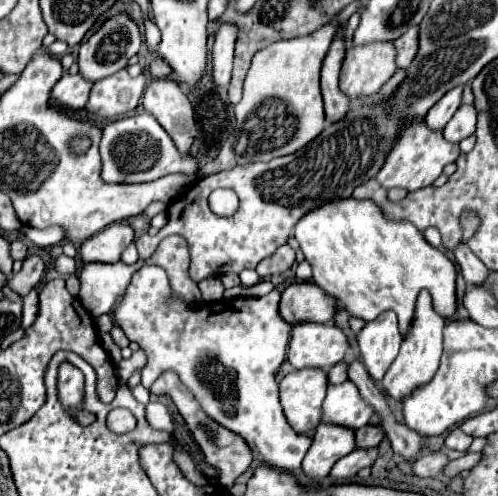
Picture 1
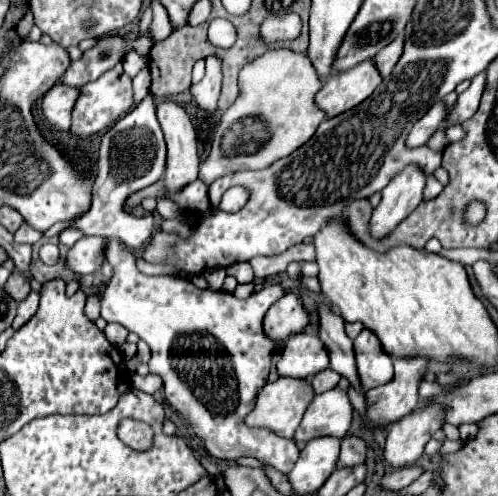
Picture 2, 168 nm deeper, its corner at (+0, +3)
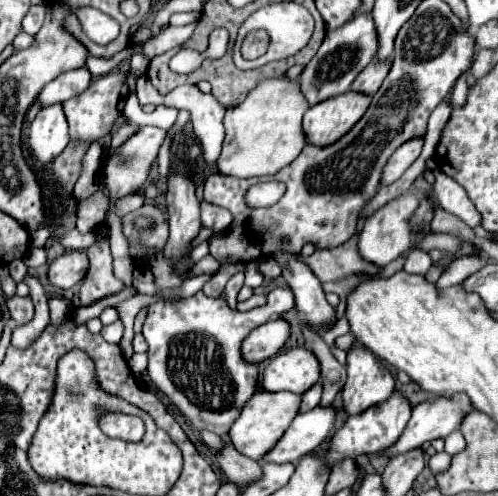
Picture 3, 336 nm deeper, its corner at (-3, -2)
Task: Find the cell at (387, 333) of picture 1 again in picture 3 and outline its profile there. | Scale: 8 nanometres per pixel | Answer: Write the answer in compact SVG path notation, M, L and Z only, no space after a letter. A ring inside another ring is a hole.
M356 347L348 351L348 379L342 389L344 409L348 415L362 413L390 397L396 379L392 371L368 349Z

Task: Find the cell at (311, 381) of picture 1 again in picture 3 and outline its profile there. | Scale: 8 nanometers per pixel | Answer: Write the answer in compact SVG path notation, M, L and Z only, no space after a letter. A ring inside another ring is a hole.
M260 389L242 409L240 417L234 421L228 437L232 441L232 445L236 447L236 451L240 451L242 455L254 459L254 461L262 461L264 455L282 439L282 435L286 433L286 429L290 427L290 423L294 421L294 417L300 411L300 401L302 395L294 395L290 391L278 391L278 393L270 393L266 389Z

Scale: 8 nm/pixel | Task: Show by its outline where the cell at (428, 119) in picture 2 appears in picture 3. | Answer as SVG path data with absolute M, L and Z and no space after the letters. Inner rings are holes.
M414 137L410 141L406 141L404 145L400 145L396 149L396 153L390 157L390 161L386 165L386 173L382 173L382 185L394 183L418 159L422 145L424 145L424 137Z

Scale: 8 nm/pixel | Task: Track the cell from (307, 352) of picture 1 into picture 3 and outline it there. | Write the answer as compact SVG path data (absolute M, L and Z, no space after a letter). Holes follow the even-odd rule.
M306 347L280 351L262 373L266 391L292 391L302 395L320 379L320 361Z

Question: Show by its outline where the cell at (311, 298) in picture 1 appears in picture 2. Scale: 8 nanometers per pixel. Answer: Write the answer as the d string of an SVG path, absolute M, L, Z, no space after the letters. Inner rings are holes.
M289 292L269 308L263 322L263 332L267 332L275 342L283 342L287 336L303 332L309 324L309 316L299 298Z

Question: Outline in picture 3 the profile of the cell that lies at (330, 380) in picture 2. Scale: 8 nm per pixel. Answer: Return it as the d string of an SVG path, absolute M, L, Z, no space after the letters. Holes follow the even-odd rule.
M318 381L310 391L306 391L302 395L302 403L300 403L300 411L308 411L308 409L314 409L322 399L322 383Z

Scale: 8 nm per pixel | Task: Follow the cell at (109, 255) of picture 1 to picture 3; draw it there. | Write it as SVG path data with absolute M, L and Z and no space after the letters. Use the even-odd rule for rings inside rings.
M84 249L66 251L64 255L56 257L52 263L48 263L48 279L52 285L60 289L72 289L78 285L88 271L88 257Z

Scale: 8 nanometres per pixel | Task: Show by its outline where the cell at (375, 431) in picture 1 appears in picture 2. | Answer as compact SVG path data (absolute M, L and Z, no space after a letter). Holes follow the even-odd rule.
M357 436L343 438L341 440L341 454L337 458L337 468L353 468L357 464L363 464L365 454L367 454L367 446L361 438L357 438Z

